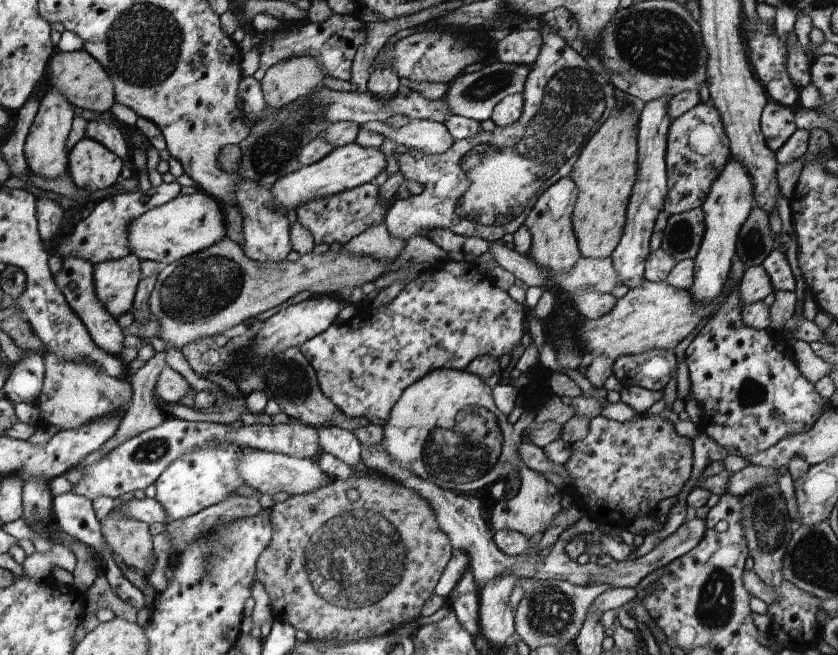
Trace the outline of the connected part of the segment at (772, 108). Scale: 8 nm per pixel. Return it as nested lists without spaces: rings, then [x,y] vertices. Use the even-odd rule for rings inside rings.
[[[768,102],[761,118],[761,126],[766,144],[777,152],[797,130],[793,108],[778,102]]]

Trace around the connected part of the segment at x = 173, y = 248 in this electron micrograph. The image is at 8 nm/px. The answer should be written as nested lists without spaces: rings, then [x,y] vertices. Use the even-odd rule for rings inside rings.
[[[201,189],[195,194],[178,195],[174,200],[144,212],[127,225],[127,248],[130,254],[136,256],[140,262],[152,261],[159,263],[161,267],[169,266],[171,263],[213,246],[217,241],[226,237],[223,218],[223,208],[218,200],[214,200]]]

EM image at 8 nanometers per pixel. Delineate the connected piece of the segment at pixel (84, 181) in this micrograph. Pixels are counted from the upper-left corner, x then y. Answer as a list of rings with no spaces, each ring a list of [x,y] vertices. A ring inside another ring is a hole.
[[[86,136],[71,150],[71,180],[78,189],[99,195],[117,184],[124,162],[102,143]]]

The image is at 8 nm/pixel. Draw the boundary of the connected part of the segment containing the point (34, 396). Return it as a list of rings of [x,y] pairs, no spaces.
[[[28,350],[12,368],[2,391],[12,404],[36,404],[44,387],[44,374],[45,365],[41,352]]]

